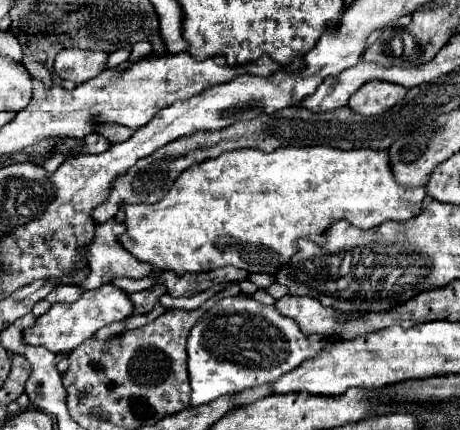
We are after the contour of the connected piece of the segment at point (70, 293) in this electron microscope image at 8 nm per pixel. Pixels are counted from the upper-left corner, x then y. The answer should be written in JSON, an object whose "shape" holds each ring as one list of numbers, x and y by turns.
{"shape":[[58,285,58,287,54,287,50,293,48,293,48,297,46,297,46,301,48,303,72,303,74,299,78,299,82,295,82,289,78,287,78,285]]}

